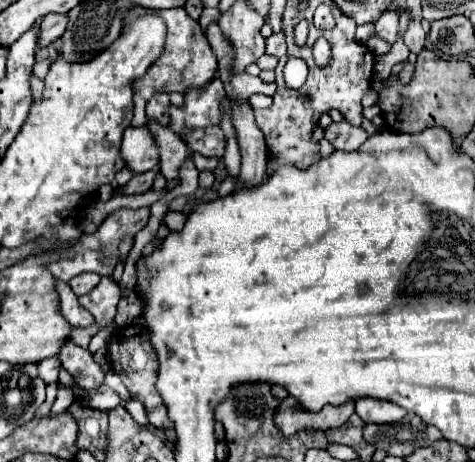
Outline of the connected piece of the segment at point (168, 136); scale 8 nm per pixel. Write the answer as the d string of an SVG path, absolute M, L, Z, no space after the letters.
M150 120L148 128L152 130L158 148L160 148L160 168L162 168L162 176L170 182L170 180L180 180L180 166L184 164L184 160L188 158L188 146L182 142L182 138L178 134L174 134L170 128L160 126L158 122Z

